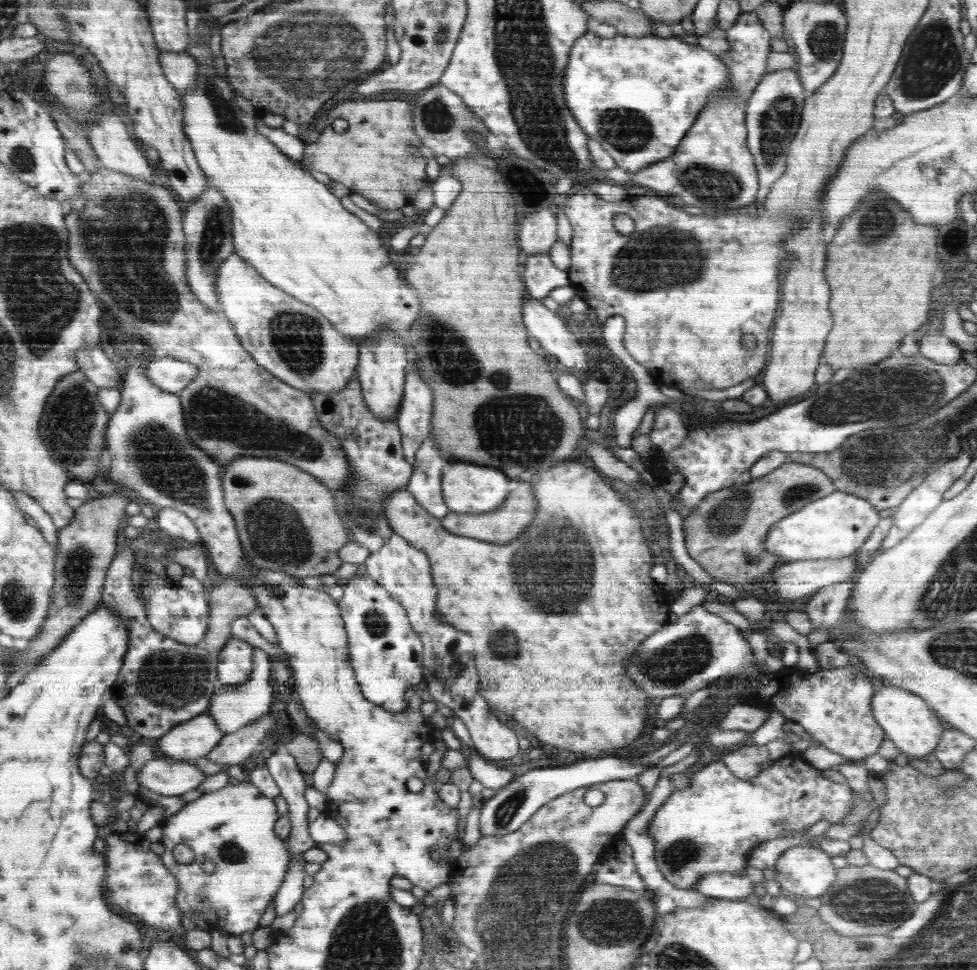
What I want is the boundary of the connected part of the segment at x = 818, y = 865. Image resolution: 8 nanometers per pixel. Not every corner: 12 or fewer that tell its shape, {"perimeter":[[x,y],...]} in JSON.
{"perimeter":[[793,846],[773,866],[782,893],[822,898],[835,885],[831,856]]}

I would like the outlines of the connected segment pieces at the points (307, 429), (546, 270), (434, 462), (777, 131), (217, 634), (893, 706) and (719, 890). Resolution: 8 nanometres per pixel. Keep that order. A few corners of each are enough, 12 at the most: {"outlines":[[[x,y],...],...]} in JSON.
{"outlines":[[[104,168],[66,211],[109,325],[197,366],[178,394],[222,468],[353,477],[310,393],[186,280],[182,208]],[[549,253],[527,255],[523,277],[530,296],[569,285],[568,270]],[[435,438],[416,453],[407,488],[436,518],[450,513],[441,478],[449,461],[438,455]],[[796,68],[762,77],[745,124],[759,201],[787,168],[801,126]],[[237,578],[208,589],[210,630],[201,642],[220,652],[233,621],[253,613],[256,594]],[[885,684],[870,708],[899,754],[926,758],[944,732],[921,695]],[[762,869],[744,875],[705,874],[695,891],[714,899],[740,902],[766,880]]]}

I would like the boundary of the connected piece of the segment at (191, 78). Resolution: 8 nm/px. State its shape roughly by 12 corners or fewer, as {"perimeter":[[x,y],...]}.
{"perimeter":[[160,51],[165,77],[182,94],[197,83],[197,61]]}

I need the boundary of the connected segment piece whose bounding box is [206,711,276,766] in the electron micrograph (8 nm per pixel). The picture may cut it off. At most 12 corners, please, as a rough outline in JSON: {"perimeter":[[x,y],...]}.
{"perimeter":[[272,712],[227,733],[206,755],[219,765],[241,764],[275,727]]}

